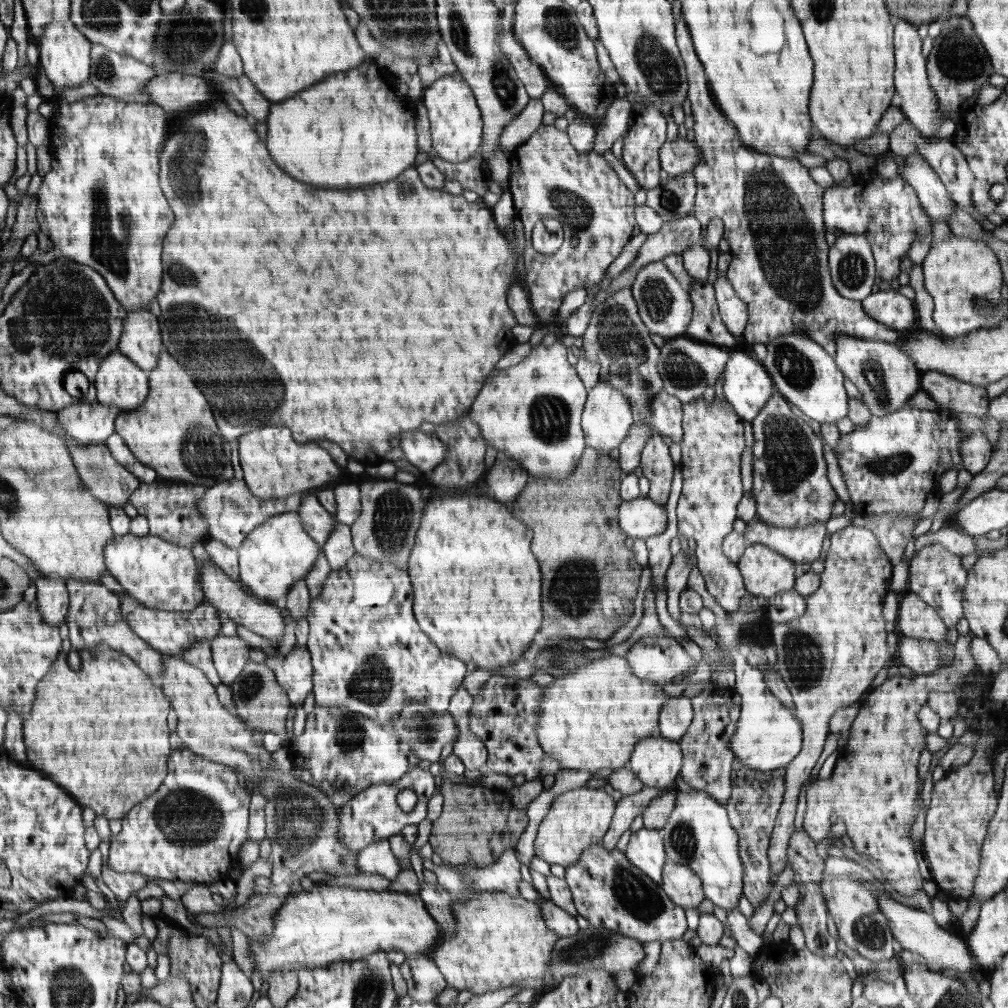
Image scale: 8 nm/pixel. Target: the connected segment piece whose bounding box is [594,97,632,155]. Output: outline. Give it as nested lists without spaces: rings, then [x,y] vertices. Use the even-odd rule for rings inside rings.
[[[620,97],[607,109],[600,121],[594,150],[602,155],[611,150],[612,144],[627,130],[627,123],[632,113],[631,103]]]

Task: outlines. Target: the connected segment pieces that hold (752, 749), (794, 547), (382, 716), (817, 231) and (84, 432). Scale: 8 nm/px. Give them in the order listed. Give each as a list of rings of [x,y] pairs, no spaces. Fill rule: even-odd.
[[[697,566],[692,568],[689,574],[688,587],[700,594],[704,608],[714,612],[716,634],[713,638],[729,651],[734,660],[733,670],[736,675],[734,690],[741,696],[739,720],[736,731],[732,735],[732,741],[730,741],[730,750],[734,754],[734,759],[736,758],[742,766],[748,766],[760,772],[785,769],[787,764],[792,762],[792,759],[796,758],[802,750],[804,732],[802,732],[801,723],[779,697],[767,687],[763,672],[750,665],[748,660],[740,654],[737,643],[739,630],[732,625],[727,613],[708,592],[706,580]]]
[[[755,519],[746,523],[743,537],[747,544],[765,544],[776,552],[783,553],[788,560],[797,563],[819,560],[822,547],[826,545],[825,524],[812,524],[806,528],[776,528]]]
[[[355,552],[353,558],[348,560],[346,566],[342,566],[338,571],[331,571],[327,580],[324,582],[322,593],[319,598],[311,601],[311,606],[307,615],[310,635],[308,638],[307,651],[311,655],[314,662],[314,700],[316,706],[325,707],[326,709],[346,709],[348,713],[359,713],[361,716],[367,717],[379,725],[387,727],[391,720],[395,720],[395,716],[399,716],[399,712],[407,707],[407,704],[414,701],[420,701],[421,704],[427,704],[429,708],[435,711],[435,714],[445,714],[448,712],[452,695],[456,694],[456,688],[460,688],[464,674],[466,674],[466,662],[458,657],[452,656],[450,653],[444,654],[431,641],[431,638],[423,632],[418,624],[418,618],[414,612],[414,586],[411,585],[411,577],[404,567],[400,567],[394,562],[383,562],[368,556],[362,556],[360,552]]]
[[[681,15],[675,23],[675,35],[686,62],[687,76],[690,78],[688,99],[692,103],[690,108],[695,121],[691,136],[695,138],[693,142],[698,146],[701,155],[701,160],[692,171],[696,177],[696,198],[692,215],[701,222],[701,228],[704,230],[707,230],[710,220],[722,220],[722,245],[732,256],[727,268],[728,280],[738,297],[748,305],[748,324],[742,336],[743,341],[751,349],[754,344],[768,345],[780,336],[792,334],[796,328],[804,328],[808,338],[820,344],[833,357],[836,354],[838,334],[896,344],[898,331],[875,321],[864,312],[862,301],[843,297],[832,285],[828,269],[828,252],[831,246],[826,242],[828,231],[823,217],[825,188],[818,185],[810,176],[809,169],[796,159],[784,159],[762,153],[740,140],[735,126],[727,120],[715,101],[706,69],[695,51],[690,32],[686,17]]]
[[[94,400],[94,402],[79,401],[70,407],[57,411],[58,424],[60,424],[60,428],[62,428],[70,438],[74,438],[74,440],[76,440],[78,444],[82,444],[82,446],[103,444],[109,436],[115,433],[115,420],[118,418],[119,412],[119,408],[100,404],[98,400]]]

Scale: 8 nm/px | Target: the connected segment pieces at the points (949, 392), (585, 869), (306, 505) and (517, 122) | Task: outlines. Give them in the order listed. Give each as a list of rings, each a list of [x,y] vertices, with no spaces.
[[[927,371],[921,374],[920,389],[937,402],[939,409],[970,412],[978,418],[989,413],[988,393],[984,386],[972,385],[937,371]]]
[[[602,840],[588,849],[578,863],[565,868],[565,879],[572,891],[576,911],[588,919],[589,925],[606,927],[643,943],[659,940],[662,944],[682,939],[688,930],[684,910],[667,895],[661,884],[636,868],[618,848],[608,851]]]
[[[308,493],[300,504],[298,515],[302,517],[303,524],[310,535],[323,545],[334,528],[334,517],[332,517],[334,514],[320,504],[316,494]]]
[[[538,98],[530,99],[529,104],[518,114],[511,124],[503,128],[498,140],[498,146],[502,152],[508,155],[518,145],[524,144],[528,138],[543,125],[543,105]]]

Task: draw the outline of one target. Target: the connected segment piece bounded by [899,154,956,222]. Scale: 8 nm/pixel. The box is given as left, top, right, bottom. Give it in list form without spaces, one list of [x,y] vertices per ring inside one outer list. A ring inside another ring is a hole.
[[[913,154],[905,159],[906,167],[899,175],[914,187],[926,212],[932,218],[946,222],[956,208],[956,201],[948,195],[948,189],[923,157]]]

